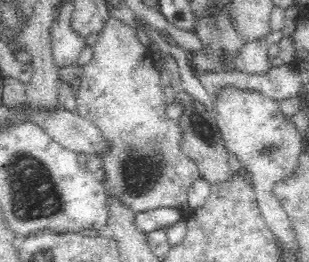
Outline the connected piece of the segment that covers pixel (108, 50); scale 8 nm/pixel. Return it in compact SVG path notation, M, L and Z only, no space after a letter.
M115 17L107 18L97 35L91 60L83 66L81 86L77 93L75 112L95 125L108 142L109 150L101 153L101 172L107 183L106 193L116 196L133 212L147 212L157 208L181 208L188 197L189 186L200 176L195 163L181 149L183 129L179 121L167 118L164 92L160 85L160 71L153 63L152 52L137 37L137 31Z

